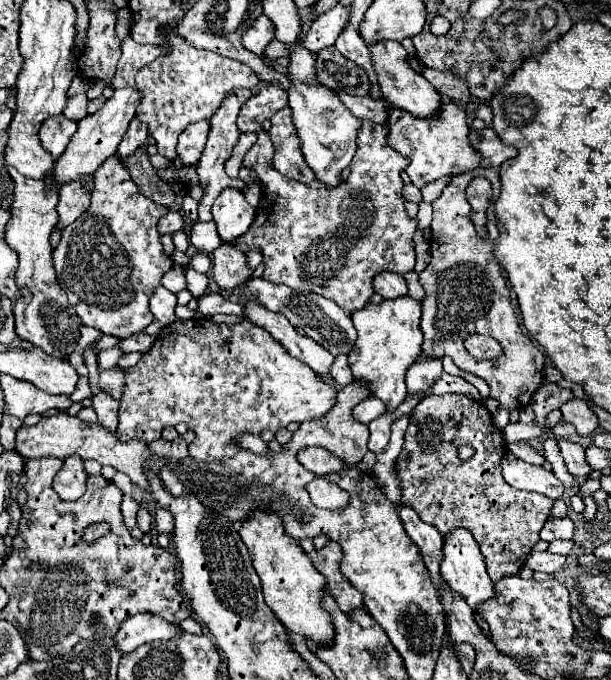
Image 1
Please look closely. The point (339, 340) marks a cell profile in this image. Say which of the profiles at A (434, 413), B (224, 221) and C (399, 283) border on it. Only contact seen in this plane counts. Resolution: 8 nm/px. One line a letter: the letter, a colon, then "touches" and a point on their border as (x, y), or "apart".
A: apart
B: apart
C: apart

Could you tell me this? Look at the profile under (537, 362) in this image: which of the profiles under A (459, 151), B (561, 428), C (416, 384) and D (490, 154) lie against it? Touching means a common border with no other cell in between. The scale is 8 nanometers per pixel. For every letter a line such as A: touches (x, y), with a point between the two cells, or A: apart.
A: touches (467, 171)
B: apart
C: touches (431, 357)
D: touches (489, 166)

